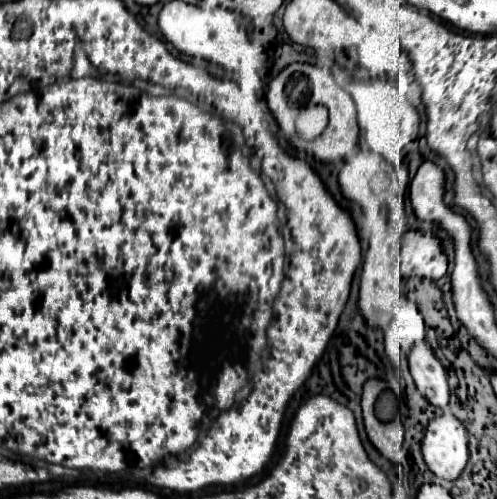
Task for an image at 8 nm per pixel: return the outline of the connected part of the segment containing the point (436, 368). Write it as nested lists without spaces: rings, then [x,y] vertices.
[[[426,342],[420,344],[420,348],[414,348],[408,356],[410,360],[410,374],[416,382],[418,392],[438,408],[448,406],[450,390],[448,390],[448,380],[446,380],[446,370],[430,350]]]

